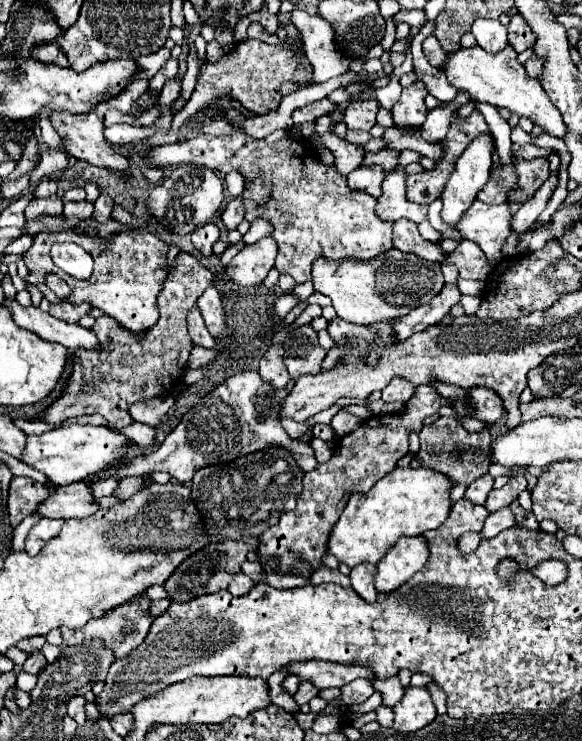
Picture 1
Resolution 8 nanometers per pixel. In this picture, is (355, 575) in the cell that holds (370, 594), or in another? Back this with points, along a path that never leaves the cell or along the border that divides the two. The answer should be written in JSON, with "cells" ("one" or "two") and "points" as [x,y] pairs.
{"cells":"one","points":[[361,586]]}

